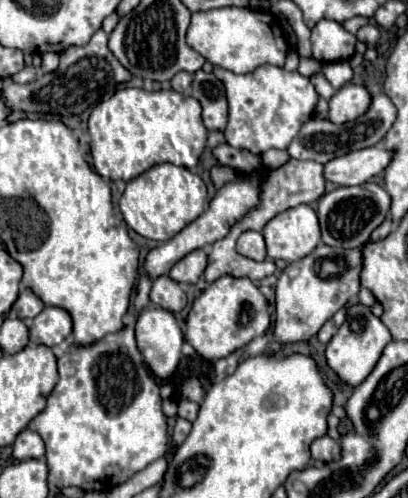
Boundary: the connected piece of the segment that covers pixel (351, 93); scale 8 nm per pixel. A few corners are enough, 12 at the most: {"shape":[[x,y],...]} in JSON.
{"shape":[[344,85],[330,99],[332,123],[368,111],[372,95],[364,85]]}

